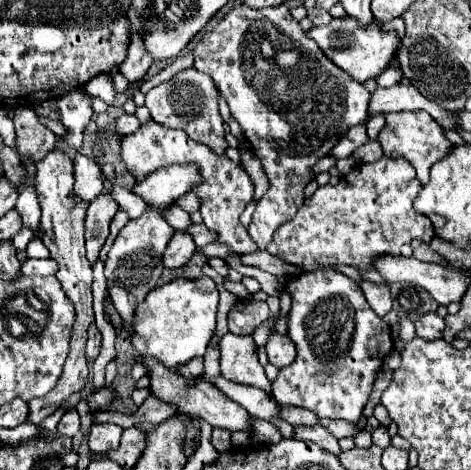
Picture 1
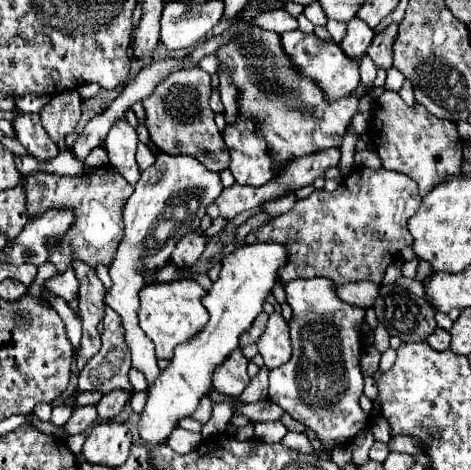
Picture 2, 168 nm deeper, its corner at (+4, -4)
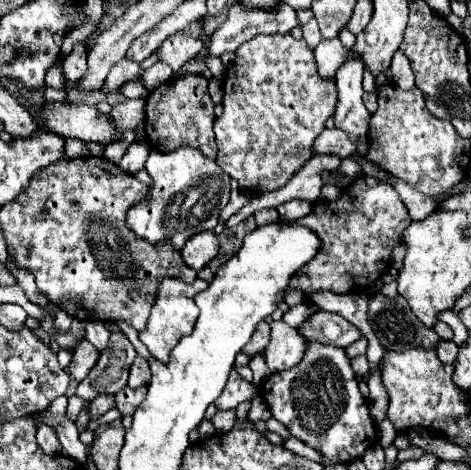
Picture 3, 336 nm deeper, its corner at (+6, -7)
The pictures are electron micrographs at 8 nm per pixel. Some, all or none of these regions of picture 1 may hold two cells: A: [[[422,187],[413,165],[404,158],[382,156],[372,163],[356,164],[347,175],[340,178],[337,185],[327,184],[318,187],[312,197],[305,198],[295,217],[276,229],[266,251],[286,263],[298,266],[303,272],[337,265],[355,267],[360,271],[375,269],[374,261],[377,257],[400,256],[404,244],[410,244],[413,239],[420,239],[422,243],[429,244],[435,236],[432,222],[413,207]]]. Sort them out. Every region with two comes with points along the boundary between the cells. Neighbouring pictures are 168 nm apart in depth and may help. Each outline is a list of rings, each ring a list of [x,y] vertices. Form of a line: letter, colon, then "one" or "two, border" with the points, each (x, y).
A: one

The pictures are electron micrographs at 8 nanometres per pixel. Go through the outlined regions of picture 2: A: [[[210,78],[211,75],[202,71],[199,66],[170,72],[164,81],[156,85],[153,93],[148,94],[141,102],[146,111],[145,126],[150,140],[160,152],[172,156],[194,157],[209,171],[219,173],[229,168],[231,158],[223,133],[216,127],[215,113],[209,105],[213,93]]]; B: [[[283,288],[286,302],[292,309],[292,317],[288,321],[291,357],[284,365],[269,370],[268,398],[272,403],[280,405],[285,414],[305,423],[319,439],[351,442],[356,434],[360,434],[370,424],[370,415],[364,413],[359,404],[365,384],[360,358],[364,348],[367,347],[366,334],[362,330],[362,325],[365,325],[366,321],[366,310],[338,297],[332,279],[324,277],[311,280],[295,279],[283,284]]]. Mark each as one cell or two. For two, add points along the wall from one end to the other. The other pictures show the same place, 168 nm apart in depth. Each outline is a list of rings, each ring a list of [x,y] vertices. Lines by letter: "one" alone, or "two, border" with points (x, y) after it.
A: one
B: one

